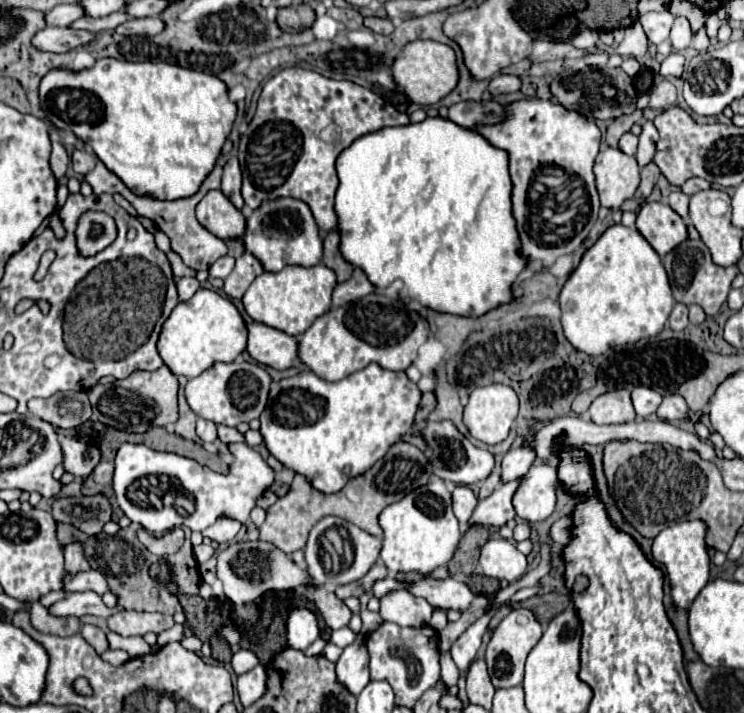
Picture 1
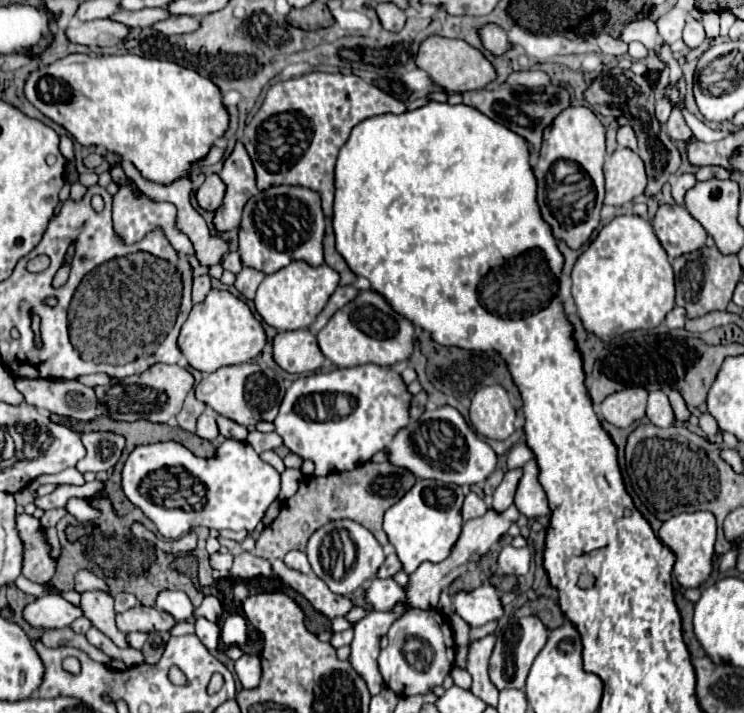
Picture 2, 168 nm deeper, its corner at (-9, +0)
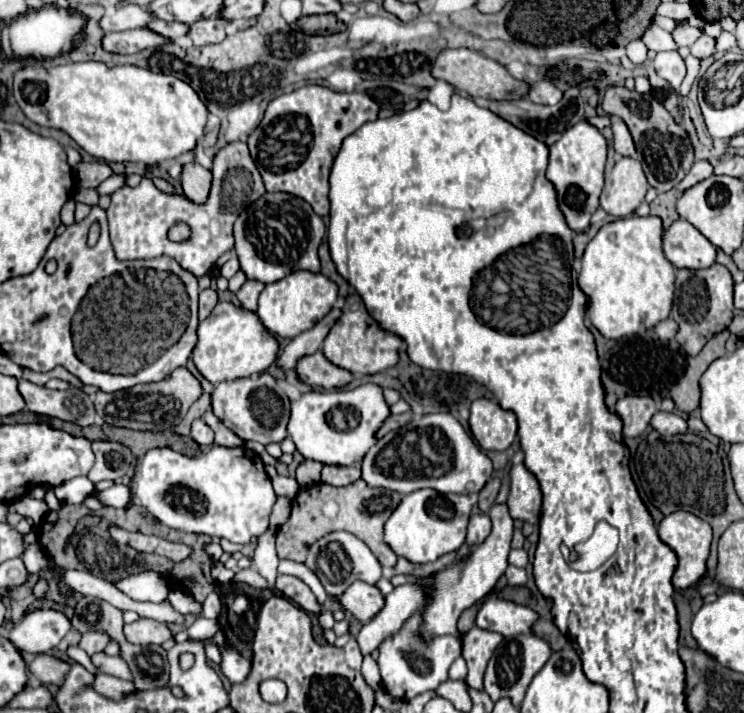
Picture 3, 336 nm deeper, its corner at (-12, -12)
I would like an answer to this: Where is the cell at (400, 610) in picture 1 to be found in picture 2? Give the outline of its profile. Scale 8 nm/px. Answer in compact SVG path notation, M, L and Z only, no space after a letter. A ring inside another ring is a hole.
M371 578L365 590L365 602L375 610L393 608L397 600L405 600L403 588L393 578Z

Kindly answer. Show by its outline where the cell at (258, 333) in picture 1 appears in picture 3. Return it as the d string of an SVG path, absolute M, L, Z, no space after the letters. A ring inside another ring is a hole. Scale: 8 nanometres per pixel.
M320 350L312 356L302 356L296 364L296 374L300 382L320 388L340 388L346 386L352 378L350 372L328 362Z

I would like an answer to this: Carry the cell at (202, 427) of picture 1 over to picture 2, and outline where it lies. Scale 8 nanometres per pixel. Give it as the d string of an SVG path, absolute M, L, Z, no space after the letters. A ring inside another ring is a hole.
M207 410L207 412L203 412L197 418L197 430L195 430L195 434L201 436L201 438L205 438L205 440L215 440L219 436L217 424L215 424L215 412L213 410Z

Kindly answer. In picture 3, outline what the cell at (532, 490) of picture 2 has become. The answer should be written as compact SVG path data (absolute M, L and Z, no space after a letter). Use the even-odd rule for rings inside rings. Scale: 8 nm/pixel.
M516 464L510 470L510 496L508 496L510 514L516 520L530 522L538 526L542 492L536 476L532 476L524 464Z

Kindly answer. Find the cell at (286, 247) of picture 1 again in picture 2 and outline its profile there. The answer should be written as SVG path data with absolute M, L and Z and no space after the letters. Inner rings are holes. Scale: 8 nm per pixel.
M271 186L257 196L251 196L243 206L239 224L239 254L243 266L273 274L293 260L305 260L311 266L321 266L321 240L325 218L317 192L303 186Z

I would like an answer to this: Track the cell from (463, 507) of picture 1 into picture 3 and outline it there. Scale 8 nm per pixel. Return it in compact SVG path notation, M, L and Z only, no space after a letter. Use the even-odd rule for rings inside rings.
M476 514L476 516L470 516L470 522L468 522L468 536L466 536L466 542L472 544L472 546L478 546L486 540L486 536L490 534L490 518L486 514Z

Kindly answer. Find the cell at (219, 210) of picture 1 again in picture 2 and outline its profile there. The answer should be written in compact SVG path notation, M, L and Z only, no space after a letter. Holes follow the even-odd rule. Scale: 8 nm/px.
M207 174L205 182L195 192L197 204L209 212L217 208L217 204L221 204L221 196L225 196L225 184L217 174Z

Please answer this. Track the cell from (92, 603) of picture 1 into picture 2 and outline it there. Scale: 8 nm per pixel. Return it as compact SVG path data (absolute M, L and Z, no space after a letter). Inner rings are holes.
M55 594L35 598L31 604L23 608L25 622L31 628L39 628L39 630L65 628L79 616L81 616L81 608L71 606L67 600Z

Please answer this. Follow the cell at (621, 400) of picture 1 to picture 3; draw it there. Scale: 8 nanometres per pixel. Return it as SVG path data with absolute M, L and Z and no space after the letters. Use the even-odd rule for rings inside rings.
M626 396L616 402L616 414L624 424L622 432L626 438L640 436L650 424L654 412L656 412L656 404L652 398L646 396Z

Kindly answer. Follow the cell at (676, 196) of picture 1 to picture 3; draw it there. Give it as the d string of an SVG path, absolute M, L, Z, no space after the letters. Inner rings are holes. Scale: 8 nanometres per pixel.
M706 160L694 162L694 166L690 168L690 172L678 184L678 192L686 192L688 188L692 188L692 184L698 184L700 180L706 180L708 176L712 176L712 164L706 162Z

